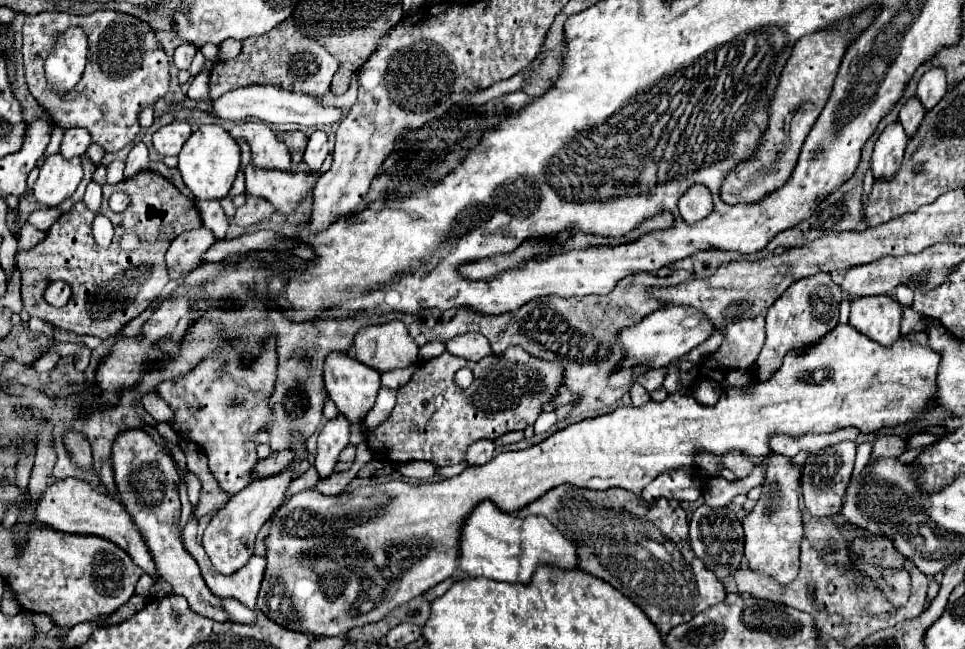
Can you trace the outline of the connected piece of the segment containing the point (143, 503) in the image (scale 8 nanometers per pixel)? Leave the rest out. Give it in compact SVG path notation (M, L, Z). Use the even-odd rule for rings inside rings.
M140 428L122 430L112 446L112 466L114 480L118 488L118 498L130 514L132 522L140 530L152 560L158 570L158 580L168 582L174 594L180 594L188 600L190 608L202 616L224 622L228 620L226 612L220 608L220 600L208 592L200 568L184 548L182 530L180 530L180 500L178 500L178 470L170 454L166 454L156 442Z

